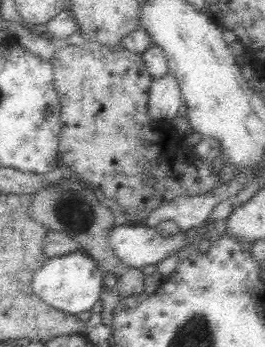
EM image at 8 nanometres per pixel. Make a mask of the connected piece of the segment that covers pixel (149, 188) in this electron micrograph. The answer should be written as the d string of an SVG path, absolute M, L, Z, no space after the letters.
M84 38L77 45L67 45L63 49L57 49L52 56L51 64L53 64L53 77L55 88L57 88L57 96L59 96L59 102L61 102L61 133L58 147L60 165L70 168L83 180L86 180L92 186L98 187L107 198L116 200L121 209L126 211L127 224L144 224L144 220L149 217L148 213L165 205L165 203L173 203L178 197L205 195L205 193L211 193L211 191L215 191L220 187L218 183L220 176L219 174L213 174L211 162L205 162L205 159L199 158L199 154L193 146L186 146L184 136L179 135L169 121L155 120L148 116L147 102L151 77L145 61L143 61L142 53L133 53L122 46L106 47L106 45Z

